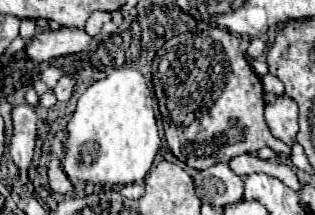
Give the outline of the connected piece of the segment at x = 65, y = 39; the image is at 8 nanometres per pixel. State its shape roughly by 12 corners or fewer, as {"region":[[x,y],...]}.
{"region":[[62,28],[34,34],[24,50],[32,60],[82,52],[92,38]]}

